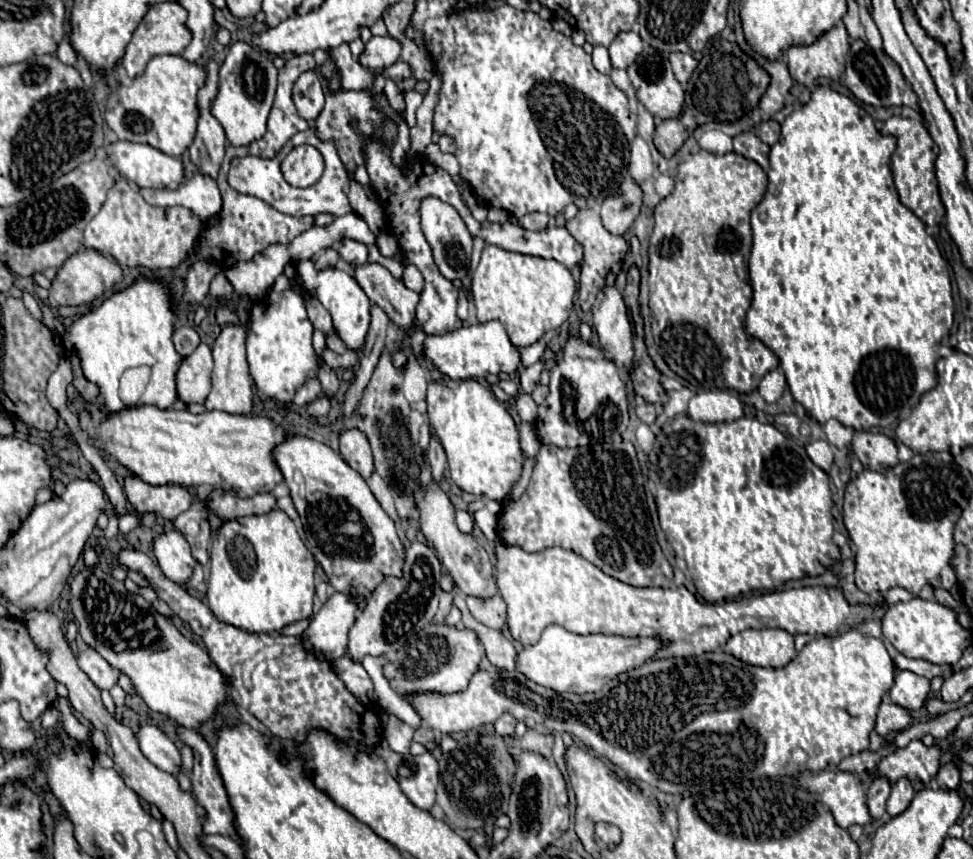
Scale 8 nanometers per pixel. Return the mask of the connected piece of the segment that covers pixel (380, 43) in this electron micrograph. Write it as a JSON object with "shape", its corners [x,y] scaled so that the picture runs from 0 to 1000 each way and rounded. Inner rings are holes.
{"shape":[[[382,43],[376,50],[374,62],[370,64],[370,73],[380,78],[382,83],[391,83],[395,78],[405,76],[411,69],[413,52],[403,43]]]}

